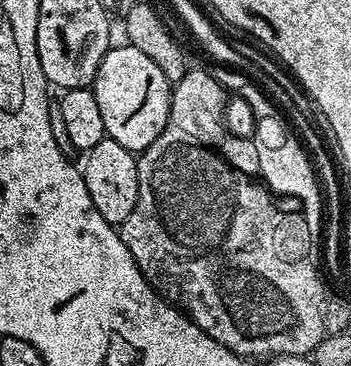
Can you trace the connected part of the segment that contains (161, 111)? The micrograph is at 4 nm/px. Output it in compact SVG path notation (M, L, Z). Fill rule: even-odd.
M121 43L117 49L116 46L109 48L108 54L104 56L98 67L96 79L90 88L94 99L98 99L98 112L102 114L105 134L113 137L118 143L122 143L122 147L129 149L133 155L140 155L148 151L148 148L163 135L164 128L169 128L172 111L170 83L153 60L142 55L142 51L138 51L132 45Z

